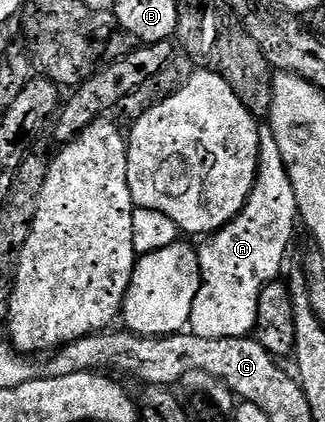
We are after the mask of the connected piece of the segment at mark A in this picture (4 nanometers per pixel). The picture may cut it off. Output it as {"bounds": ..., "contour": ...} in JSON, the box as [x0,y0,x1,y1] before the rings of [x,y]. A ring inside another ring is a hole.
{"bounds":[188,127,299,339],"contour":[[[262,127],[258,130],[258,173],[254,177],[254,186],[248,195],[248,199],[244,203],[244,207],[236,214],[231,221],[225,225],[223,229],[219,229],[217,233],[209,238],[210,241],[206,246],[198,249],[198,262],[200,263],[200,271],[202,272],[202,286],[196,295],[196,303],[192,303],[192,315],[188,326],[189,332],[200,336],[202,339],[236,339],[237,337],[248,337],[254,333],[254,324],[256,323],[256,311],[260,303],[260,295],[262,288],[269,281],[279,280],[282,264],[286,261],[286,252],[290,249],[290,240],[294,237],[294,224],[299,224],[298,208],[296,207],[296,191],[292,191],[292,179],[288,179],[288,171],[284,163],[284,155],[280,155],[280,146],[276,143],[276,135],[269,127]]]}

